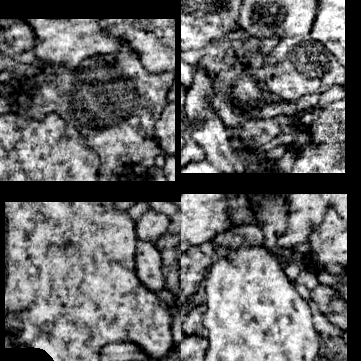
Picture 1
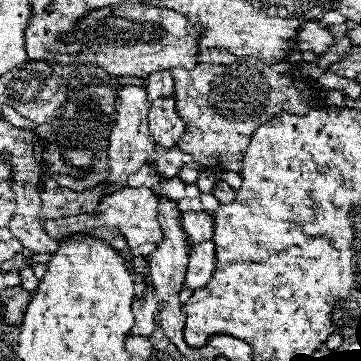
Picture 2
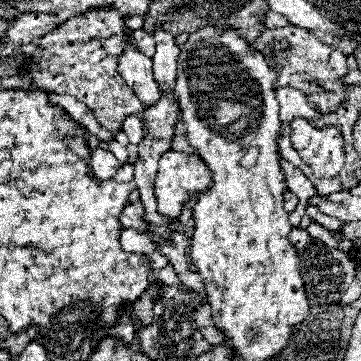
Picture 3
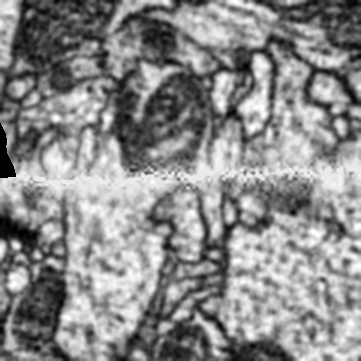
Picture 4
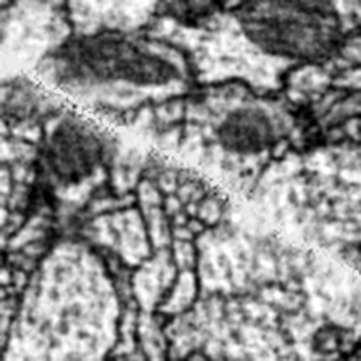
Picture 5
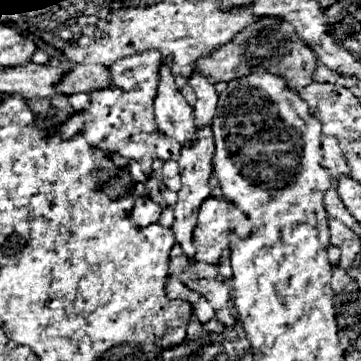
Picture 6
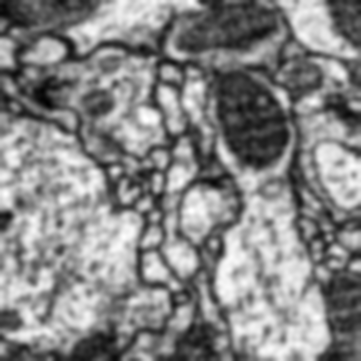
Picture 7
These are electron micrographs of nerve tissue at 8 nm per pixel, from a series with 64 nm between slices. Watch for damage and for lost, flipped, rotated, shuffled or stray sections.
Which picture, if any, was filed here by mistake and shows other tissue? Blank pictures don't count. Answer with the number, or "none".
none

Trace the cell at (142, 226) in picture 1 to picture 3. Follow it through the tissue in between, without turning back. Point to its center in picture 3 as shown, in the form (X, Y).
(132, 217)

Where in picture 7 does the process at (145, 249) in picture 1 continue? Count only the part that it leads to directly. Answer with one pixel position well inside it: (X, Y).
(154, 272)

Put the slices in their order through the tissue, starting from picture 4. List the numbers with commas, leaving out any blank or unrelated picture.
4, 6, 3, 7, 5, 2, 1

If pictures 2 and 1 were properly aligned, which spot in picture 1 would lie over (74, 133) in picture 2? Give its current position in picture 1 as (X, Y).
(257, 108)

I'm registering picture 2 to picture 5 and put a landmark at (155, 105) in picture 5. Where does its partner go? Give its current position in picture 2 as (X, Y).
(148, 71)

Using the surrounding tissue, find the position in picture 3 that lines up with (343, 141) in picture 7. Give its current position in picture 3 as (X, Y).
(319, 112)

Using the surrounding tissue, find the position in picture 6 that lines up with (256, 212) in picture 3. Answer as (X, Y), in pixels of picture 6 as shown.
(298, 264)

